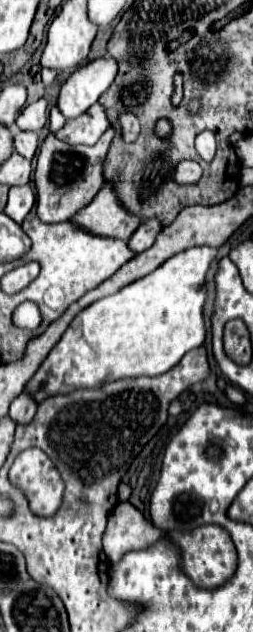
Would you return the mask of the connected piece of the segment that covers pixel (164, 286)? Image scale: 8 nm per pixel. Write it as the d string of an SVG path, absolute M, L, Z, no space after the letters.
M215 247L181 251L147 277L85 307L71 321L25 389L29 389L37 401L43 401L55 393L99 387L123 377L155 377L167 373L187 351L205 341L205 281L215 259Z

